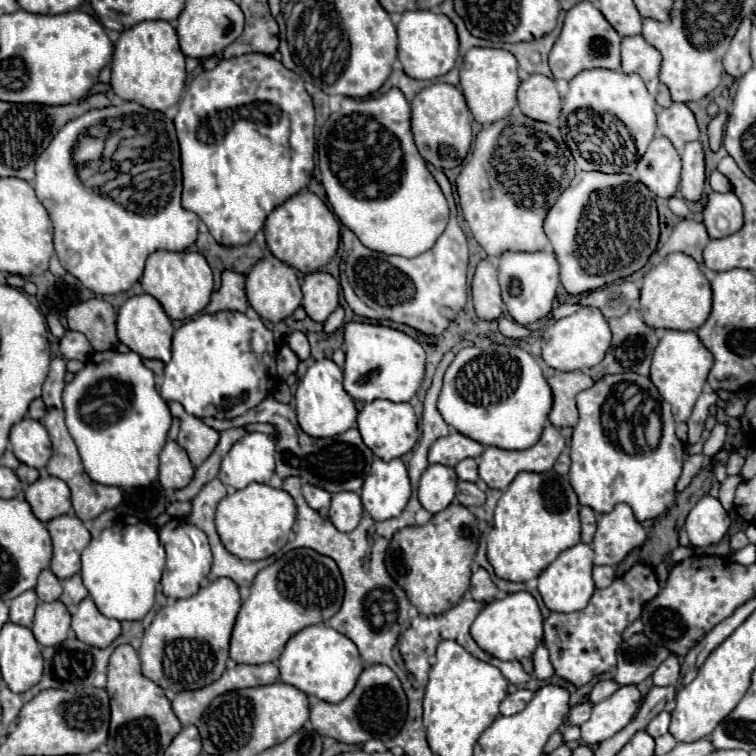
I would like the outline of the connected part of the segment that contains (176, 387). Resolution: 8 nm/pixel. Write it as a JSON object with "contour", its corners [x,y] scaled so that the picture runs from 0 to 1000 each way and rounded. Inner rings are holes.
{"contour":[[[316,411],[266,417],[239,430],[229,443],[229,475],[218,485],[213,525],[237,530],[258,552],[306,554],[343,536],[366,509],[366,451],[348,425]]]}

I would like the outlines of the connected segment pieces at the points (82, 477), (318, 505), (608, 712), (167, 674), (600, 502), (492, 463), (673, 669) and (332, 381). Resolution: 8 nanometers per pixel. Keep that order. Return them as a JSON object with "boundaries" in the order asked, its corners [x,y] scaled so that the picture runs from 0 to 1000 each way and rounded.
{"boundaries":[[[[67,538],[57,554],[57,562],[67,578],[67,586],[70,586],[70,602],[62,612],[62,626],[65,628],[73,628],[78,634],[83,634],[89,639],[89,644],[94,647],[94,660],[97,660],[97,673],[102,679],[102,684],[107,689],[120,689],[126,687],[128,681],[134,681],[136,676],[142,673],[152,673],[160,663],[163,663],[163,652],[157,649],[157,644],[142,644],[142,642],[131,642],[126,636],[120,636],[107,615],[107,607],[104,607],[104,599],[102,599],[102,591],[86,565],[86,549],[81,541],[75,538]]],[[[403,639],[403,642],[398,644],[398,649],[401,649],[401,657],[403,657],[403,663],[409,665],[411,673],[422,676],[425,681],[433,681],[435,665],[438,665],[438,652],[435,652],[435,649],[430,649],[430,647],[425,647],[425,644],[414,644],[414,642],[409,642],[409,639]]],[[[840,906],[819,909],[806,925],[784,933],[782,951],[769,959],[769,978],[776,985],[790,985],[821,967],[843,943],[848,917]]],[[[284,766],[247,792],[231,792],[205,811],[184,858],[187,890],[216,911],[255,914],[287,901],[300,882],[303,845],[319,787],[306,766]]],[[[821,493],[821,496],[800,496],[792,501],[782,515],[774,515],[763,522],[763,541],[766,541],[766,560],[758,567],[755,581],[755,623],[753,636],[758,649],[766,657],[769,668],[776,668],[787,673],[790,679],[806,679],[816,665],[835,668],[840,684],[845,689],[866,687],[874,679],[880,679],[890,663],[893,663],[893,642],[901,628],[906,594],[903,586],[893,575],[893,557],[885,544],[885,533],[874,530],[874,557],[877,557],[877,573],[874,583],[866,594],[853,599],[829,602],[813,581],[808,581],[800,567],[800,544],[816,544],[816,528],[824,525],[827,515],[832,509],[843,509],[864,522],[869,520],[869,512],[861,507],[858,499],[837,496],[837,493]]],[[[724,562],[713,586],[700,591],[700,594],[692,594],[692,597],[668,597],[668,594],[660,594],[660,591],[644,591],[639,599],[636,599],[636,610],[634,610],[634,631],[649,644],[649,647],[663,647],[668,649],[673,644],[673,639],[681,634],[681,628],[687,623],[708,623],[708,626],[718,626],[718,623],[726,623],[731,618],[731,612],[737,610],[739,599],[745,597],[747,591],[747,581],[742,578],[742,573],[731,565],[731,562]]],[[[885,866],[864,890],[864,903],[877,906],[893,906],[898,898],[898,872],[893,866]]],[[[440,475],[417,478],[403,499],[393,509],[390,544],[398,567],[411,578],[443,578],[456,573],[470,562],[472,541],[467,525],[454,515],[454,491],[440,480]]]]}

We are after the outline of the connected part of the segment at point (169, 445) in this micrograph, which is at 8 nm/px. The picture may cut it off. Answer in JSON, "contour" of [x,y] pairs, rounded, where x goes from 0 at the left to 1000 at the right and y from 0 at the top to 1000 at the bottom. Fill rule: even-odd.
{"contour":[[[221,583],[210,602],[210,636],[216,647],[239,647],[247,644],[258,628],[258,618],[253,615],[245,594],[231,583]]]}

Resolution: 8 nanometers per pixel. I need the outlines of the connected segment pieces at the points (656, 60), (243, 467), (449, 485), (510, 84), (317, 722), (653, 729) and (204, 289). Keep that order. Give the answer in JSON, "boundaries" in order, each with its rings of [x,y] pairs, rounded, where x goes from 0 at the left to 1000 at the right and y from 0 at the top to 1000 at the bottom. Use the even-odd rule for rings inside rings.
{"boundaries":[[[[848,46],[824,49],[821,75],[827,97],[843,97],[851,102],[851,107],[864,107],[872,102],[874,70],[864,60],[858,60]]],[[[327,573],[298,602],[290,623],[292,639],[321,647],[329,639],[356,639],[364,626],[364,578]]],[[[567,615],[557,628],[554,663],[567,679],[586,676],[599,660],[604,647],[604,626],[589,615]]],[[[626,62],[612,75],[610,118],[615,123],[618,139],[628,160],[644,165],[671,155],[676,144],[684,139],[684,115],[687,99],[684,99],[684,78],[679,70],[655,62]]],[[[488,880],[475,893],[470,911],[451,930],[419,927],[411,935],[411,956],[422,972],[440,975],[446,980],[470,985],[488,978],[515,980],[520,978],[536,954],[538,946],[538,922],[530,909],[530,901],[512,880]]],[[[874,940],[858,959],[856,959],[856,970],[861,975],[872,975],[872,972],[880,972],[885,967],[885,943],[882,940]]],[[[205,332],[194,340],[192,366],[187,366],[187,380],[192,388],[202,390],[226,422],[247,422],[266,414],[282,388],[282,361],[266,335],[239,332]]]]}

